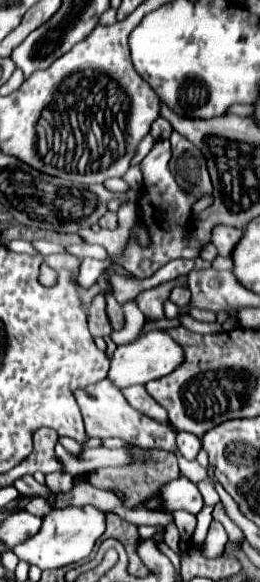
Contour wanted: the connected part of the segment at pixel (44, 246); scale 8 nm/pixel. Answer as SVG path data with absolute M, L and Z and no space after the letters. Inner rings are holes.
M37 240L37 242L33 242L33 246L35 246L43 256L47 256L47 254L65 254L65 252L67 252L63 246L53 244L53 242L45 242L45 240Z

